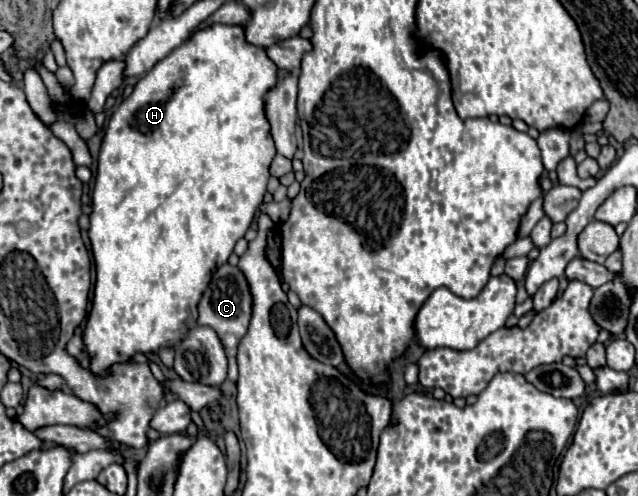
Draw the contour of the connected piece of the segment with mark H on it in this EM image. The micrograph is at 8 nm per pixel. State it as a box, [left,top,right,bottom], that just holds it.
[84,24,278,376]

